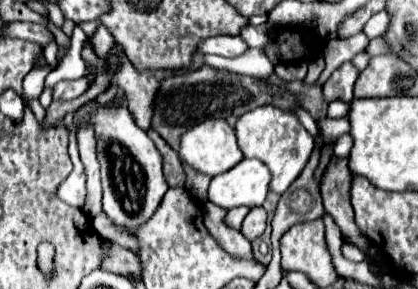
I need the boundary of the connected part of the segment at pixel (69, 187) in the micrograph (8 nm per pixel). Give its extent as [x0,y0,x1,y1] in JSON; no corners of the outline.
[58,114,86,208]

